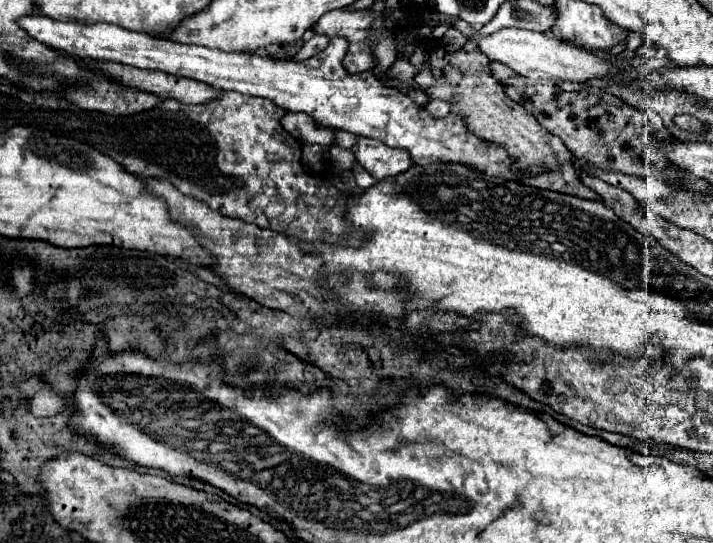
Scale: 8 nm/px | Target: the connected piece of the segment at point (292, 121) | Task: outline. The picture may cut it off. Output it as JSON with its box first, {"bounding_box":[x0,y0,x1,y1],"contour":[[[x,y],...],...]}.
{"bounding_box":[280,113,336,147],"contour":[[[286,113],[280,123],[300,143],[318,143],[318,145],[324,145],[324,147],[334,145],[334,139],[336,139],[334,129],[328,129],[328,127],[318,125],[306,113]]]}

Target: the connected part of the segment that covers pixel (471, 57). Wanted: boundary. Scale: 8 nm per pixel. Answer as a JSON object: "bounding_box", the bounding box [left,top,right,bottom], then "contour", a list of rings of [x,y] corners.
{"bounding_box":[428,51,600,201],"contour":[[[456,51],[450,55],[450,63],[454,67],[464,69],[464,77],[462,77],[458,87],[452,87],[446,81],[446,77],[438,79],[438,85],[428,89],[428,95],[432,99],[452,99],[454,95],[460,95],[460,101],[452,105],[452,113],[464,115],[466,125],[474,135],[478,135],[480,139],[492,141],[492,143],[506,145],[508,155],[516,157],[516,167],[526,169],[532,165],[546,165],[552,169],[552,173],[546,173],[546,175],[526,177],[528,185],[540,187],[540,189],[552,189],[558,193],[568,193],[568,195],[576,195],[576,197],[592,199],[592,201],[600,199],[600,195],[596,195],[596,191],[592,191],[584,183],[580,183],[580,179],[578,179],[578,175],[570,163],[572,153],[566,149],[566,145],[556,135],[552,135],[550,131],[540,127],[540,123],[536,121],[534,115],[524,111],[524,107],[514,103],[504,93],[502,83],[490,75],[490,59],[484,53],[480,53],[480,51]]]}

